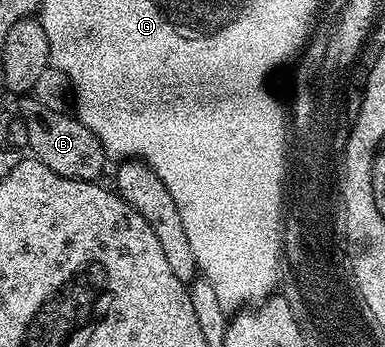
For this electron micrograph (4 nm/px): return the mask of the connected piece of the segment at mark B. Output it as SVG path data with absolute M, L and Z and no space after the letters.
M30 97L18 99L19 110L23 113L23 130L27 133L27 146L30 153L45 168L57 172L63 178L72 178L82 182L99 182L102 179L103 165L109 161L109 155L103 145L85 128L85 124L74 113L53 112L36 104Z

